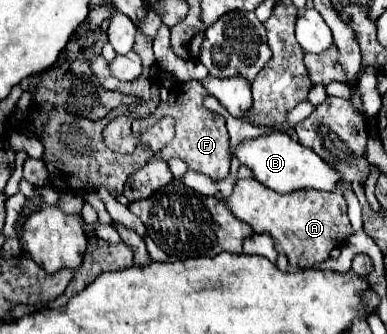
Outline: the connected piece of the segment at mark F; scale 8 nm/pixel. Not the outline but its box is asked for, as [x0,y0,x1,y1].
[155,80,231,180]

